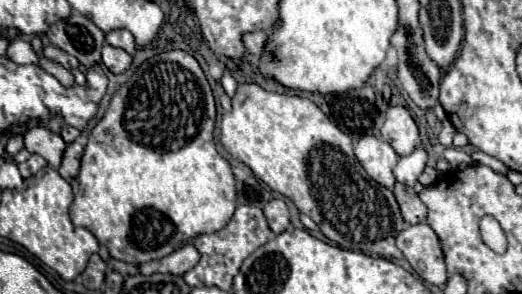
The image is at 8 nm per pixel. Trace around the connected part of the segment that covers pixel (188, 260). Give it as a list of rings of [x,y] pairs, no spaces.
[[[186,244],[166,258],[142,264],[140,272],[146,274],[146,276],[154,274],[154,272],[170,272],[170,274],[176,274],[176,276],[184,276],[188,270],[192,270],[198,264],[198,260],[200,260],[200,252],[196,252],[196,246]]]

